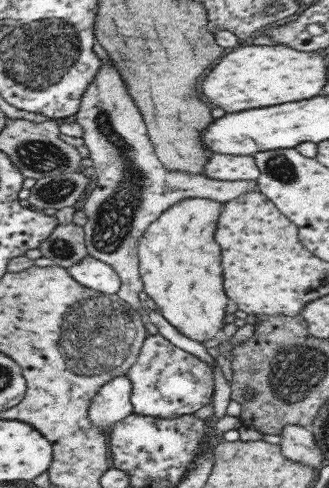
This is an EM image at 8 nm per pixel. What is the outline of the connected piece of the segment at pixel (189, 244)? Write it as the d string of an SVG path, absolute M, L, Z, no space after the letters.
M187 198L179 201L172 208L169 208L167 212L163 213L155 223L149 225L149 229L145 231L144 237L141 237L139 245L140 272L144 281L144 291L156 303L158 310L167 318L171 325L177 327L181 333L185 333L187 337L191 337L193 341L198 341L199 343L205 343L205 341L215 339L219 335L219 331L225 327L225 315L227 315L227 305L229 305L229 297L225 295L225 287L223 287L225 279L223 279L223 267L221 267L221 247L215 241L217 221L219 221L219 215L221 215L221 207L224 207L224 205L225 203L221 205L221 201L205 198Z

